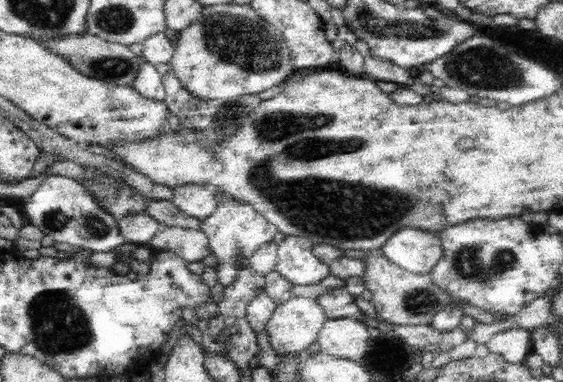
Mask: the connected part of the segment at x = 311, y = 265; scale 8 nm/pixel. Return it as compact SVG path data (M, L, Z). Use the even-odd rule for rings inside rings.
M286 235L278 245L277 273L294 287L319 283L329 275L329 265L313 255L312 244L300 235Z

